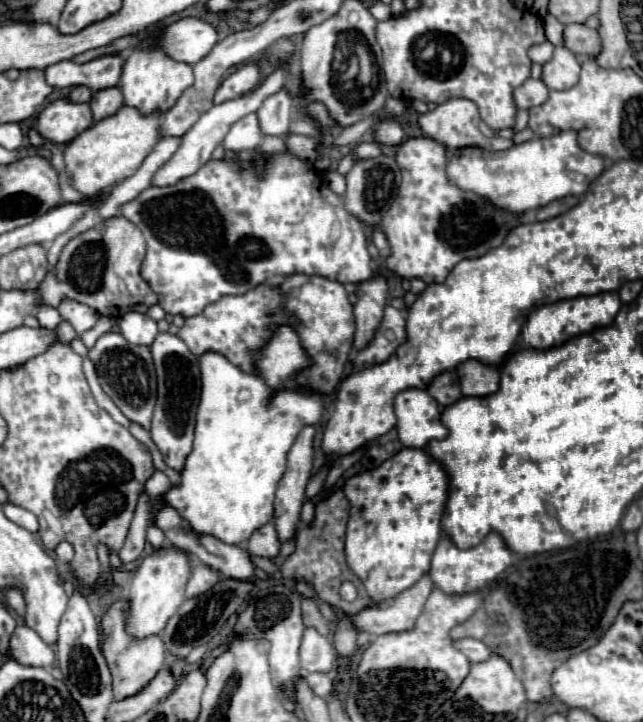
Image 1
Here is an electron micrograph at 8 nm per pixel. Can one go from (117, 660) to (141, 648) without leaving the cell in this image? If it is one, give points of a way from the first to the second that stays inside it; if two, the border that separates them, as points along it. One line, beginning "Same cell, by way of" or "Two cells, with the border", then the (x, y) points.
Same cell, by way of (129, 659)

